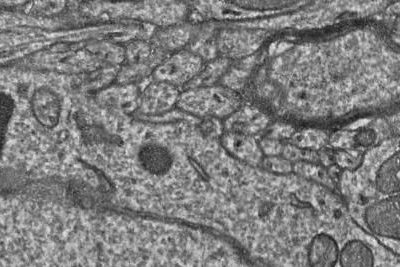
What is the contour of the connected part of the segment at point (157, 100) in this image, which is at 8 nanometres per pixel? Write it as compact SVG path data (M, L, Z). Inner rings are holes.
M144 81L137 111L147 115L163 114L175 107L180 91L181 87L168 82Z

